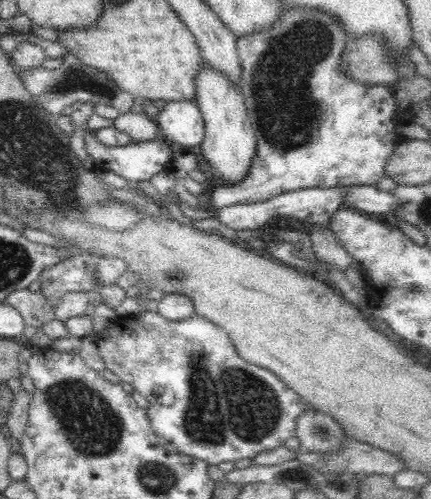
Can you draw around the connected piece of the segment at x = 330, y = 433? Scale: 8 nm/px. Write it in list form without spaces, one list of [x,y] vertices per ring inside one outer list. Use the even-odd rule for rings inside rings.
[[[313,409],[305,411],[295,421],[295,439],[299,438],[300,447],[303,452],[334,452],[340,450],[348,442],[348,437],[339,424],[324,411]]]

